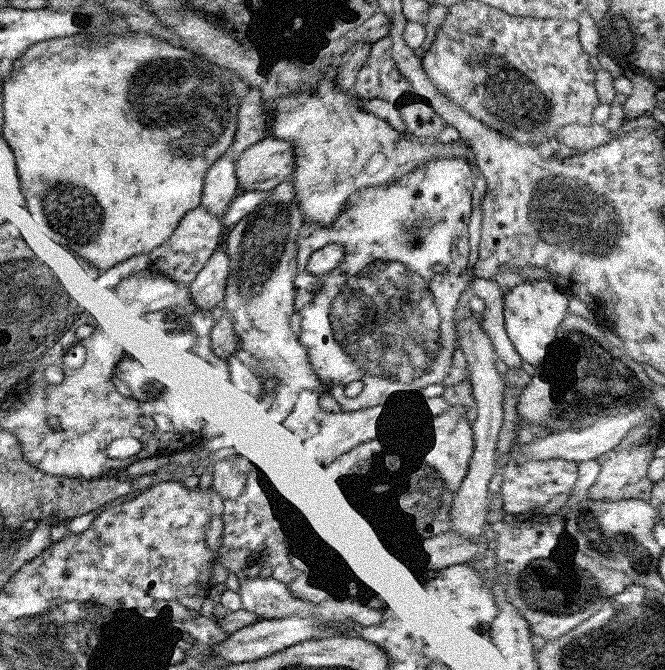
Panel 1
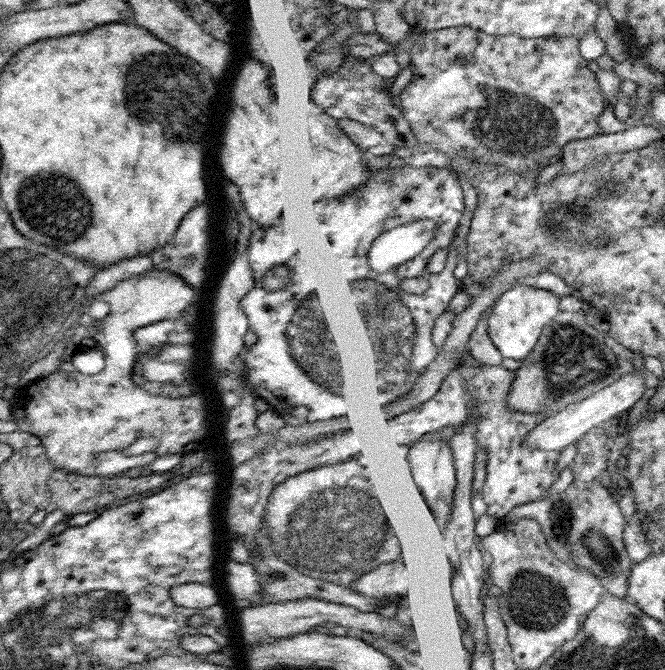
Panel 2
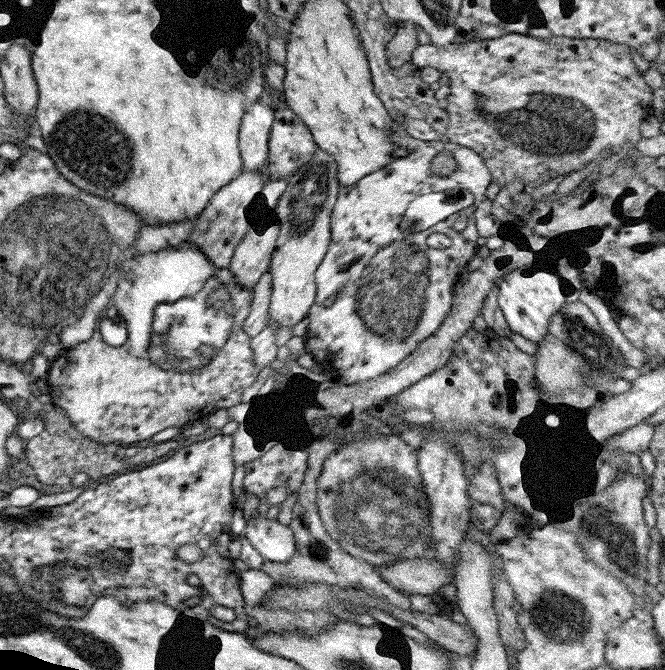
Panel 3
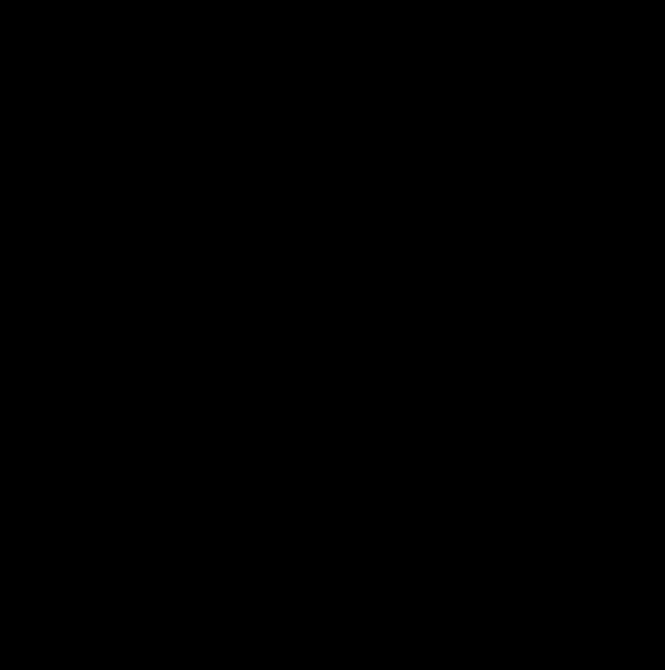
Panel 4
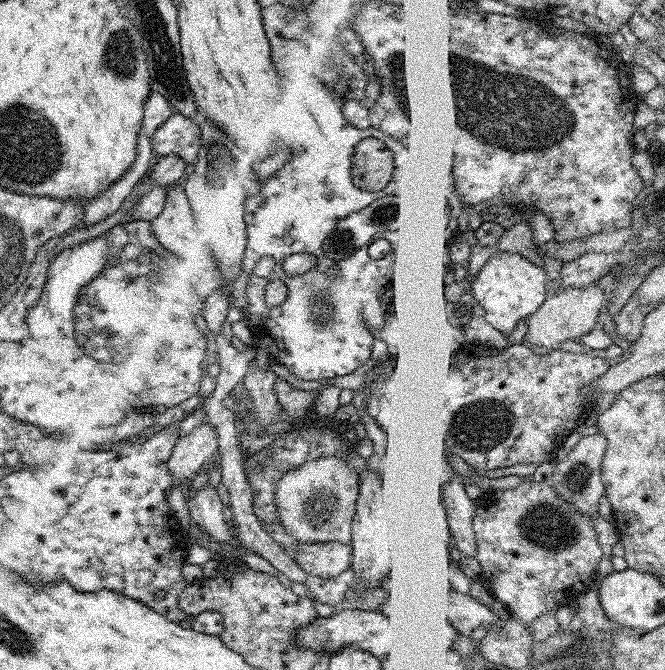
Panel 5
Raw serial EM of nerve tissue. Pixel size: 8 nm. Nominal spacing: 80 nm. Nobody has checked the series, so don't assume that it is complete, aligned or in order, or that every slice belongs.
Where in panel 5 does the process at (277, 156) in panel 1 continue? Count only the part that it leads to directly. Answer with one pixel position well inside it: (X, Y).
(179, 136)

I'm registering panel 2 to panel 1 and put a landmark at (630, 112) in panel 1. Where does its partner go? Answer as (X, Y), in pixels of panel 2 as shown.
(635, 120)

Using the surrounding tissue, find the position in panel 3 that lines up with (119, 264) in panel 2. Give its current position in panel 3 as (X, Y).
(155, 233)

